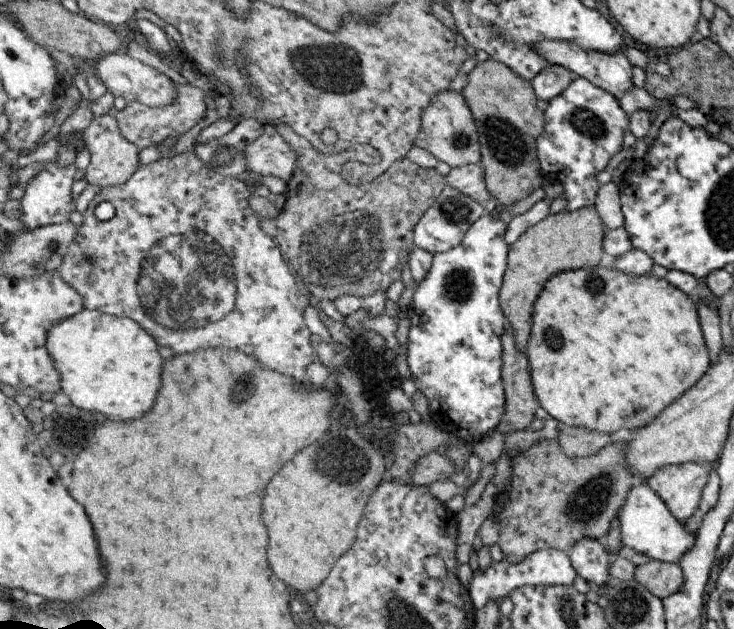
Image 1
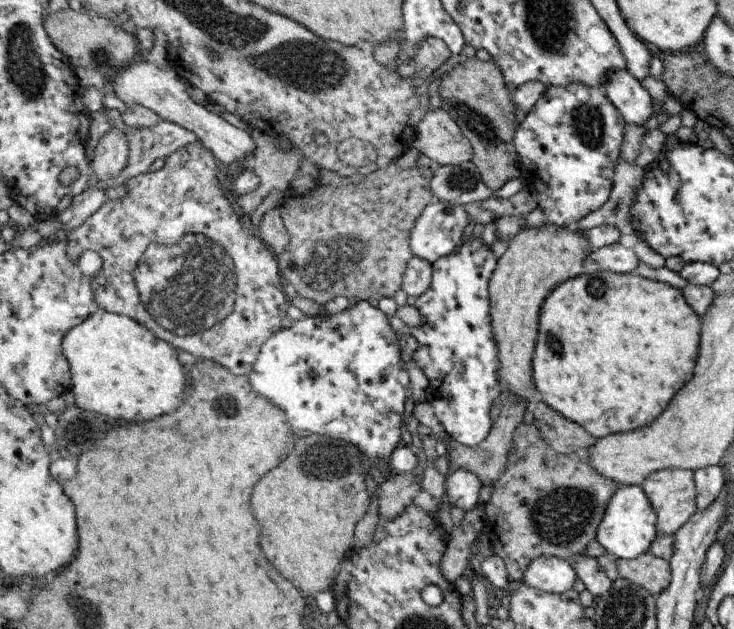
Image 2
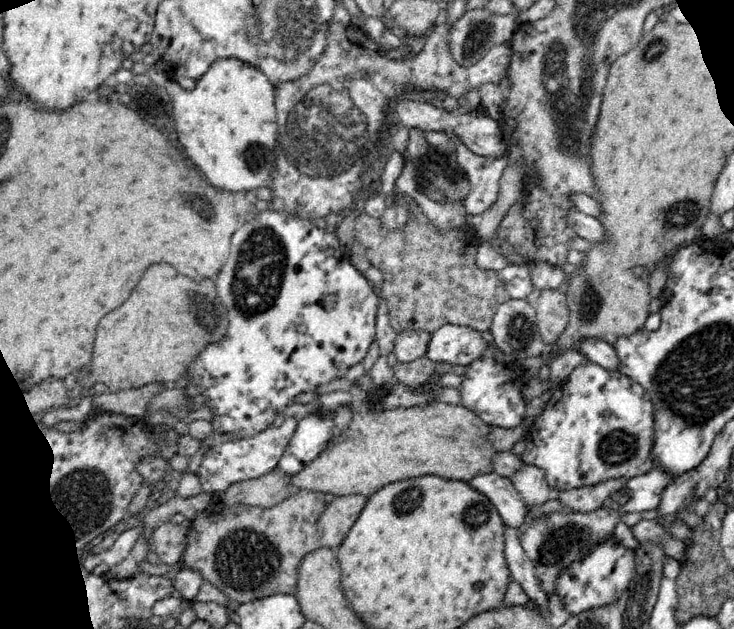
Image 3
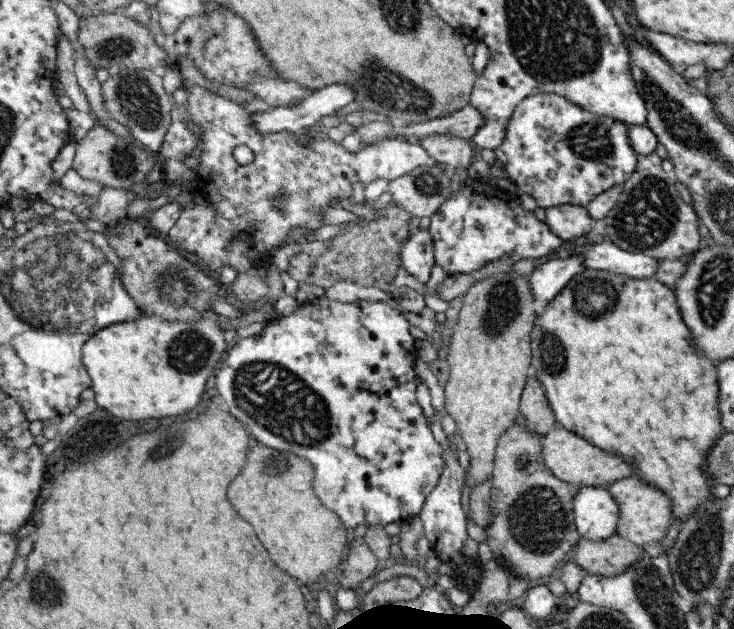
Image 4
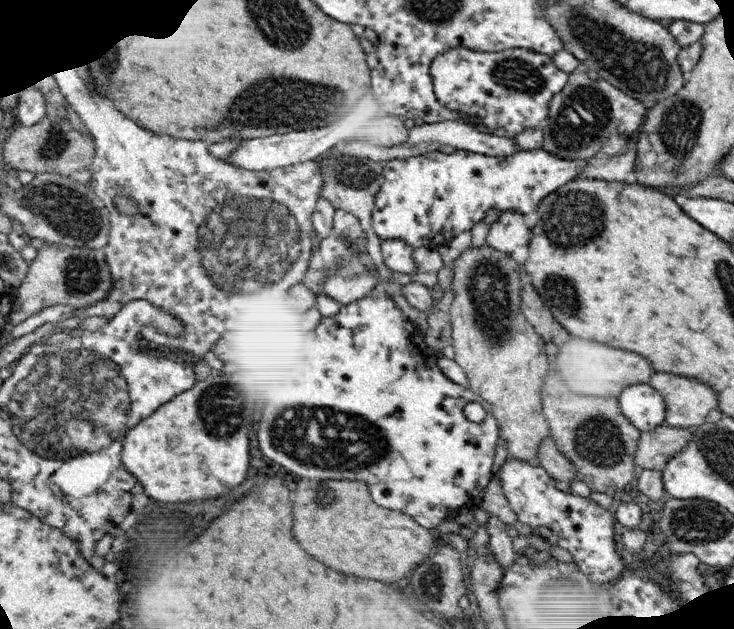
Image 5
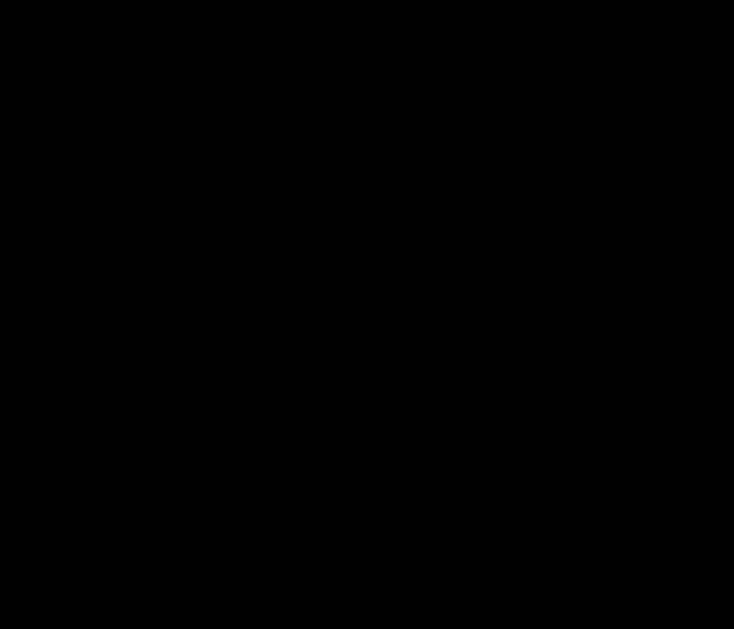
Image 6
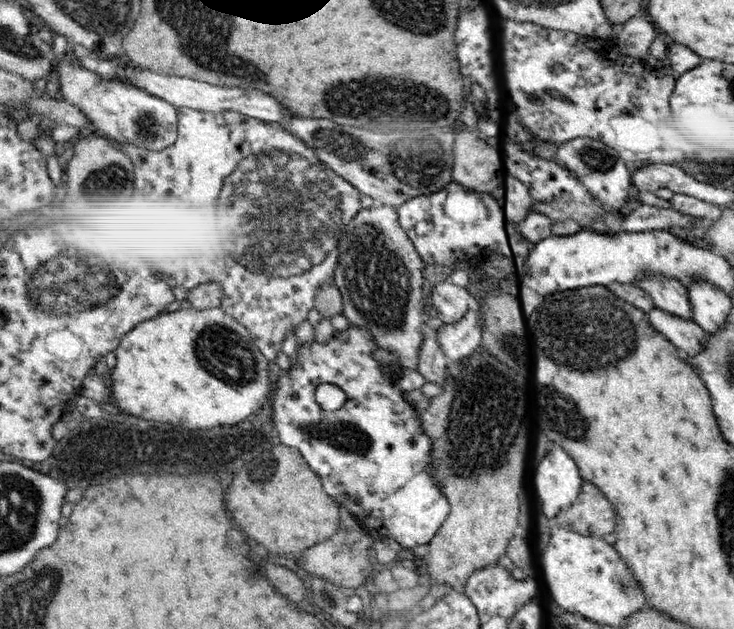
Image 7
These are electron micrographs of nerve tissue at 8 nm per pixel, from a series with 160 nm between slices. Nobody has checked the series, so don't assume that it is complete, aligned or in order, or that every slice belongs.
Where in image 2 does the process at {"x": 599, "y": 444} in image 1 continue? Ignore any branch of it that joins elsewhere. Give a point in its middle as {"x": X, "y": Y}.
{"x": 567, "y": 437}

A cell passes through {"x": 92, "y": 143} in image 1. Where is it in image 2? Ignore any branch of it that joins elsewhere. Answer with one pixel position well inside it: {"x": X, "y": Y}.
{"x": 112, "y": 155}

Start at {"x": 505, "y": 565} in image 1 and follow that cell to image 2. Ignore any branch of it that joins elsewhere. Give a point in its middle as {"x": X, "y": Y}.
{"x": 552, "y": 574}

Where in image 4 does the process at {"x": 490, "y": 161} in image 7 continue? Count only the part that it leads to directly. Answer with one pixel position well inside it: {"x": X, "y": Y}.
{"x": 453, "y": 153}

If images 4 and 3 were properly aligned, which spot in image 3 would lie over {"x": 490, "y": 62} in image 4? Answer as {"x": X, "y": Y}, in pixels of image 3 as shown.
{"x": 647, "y": 331}

